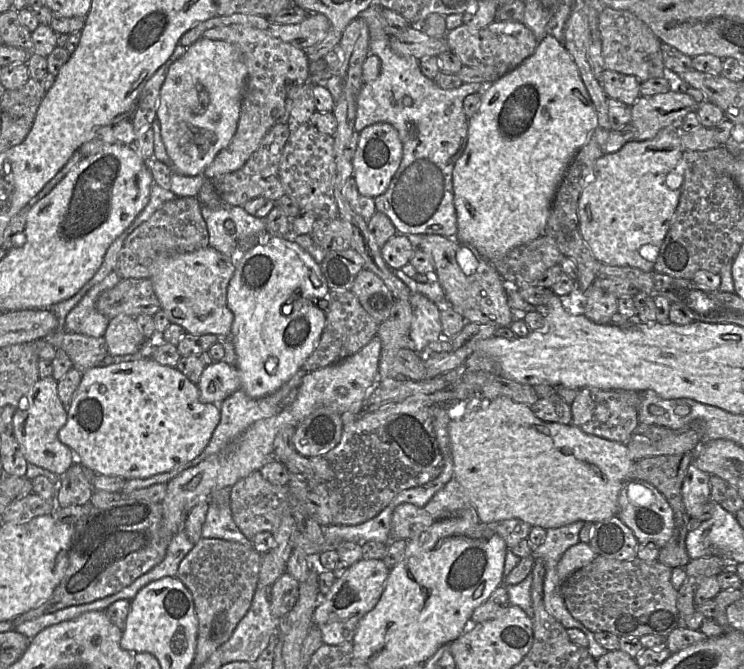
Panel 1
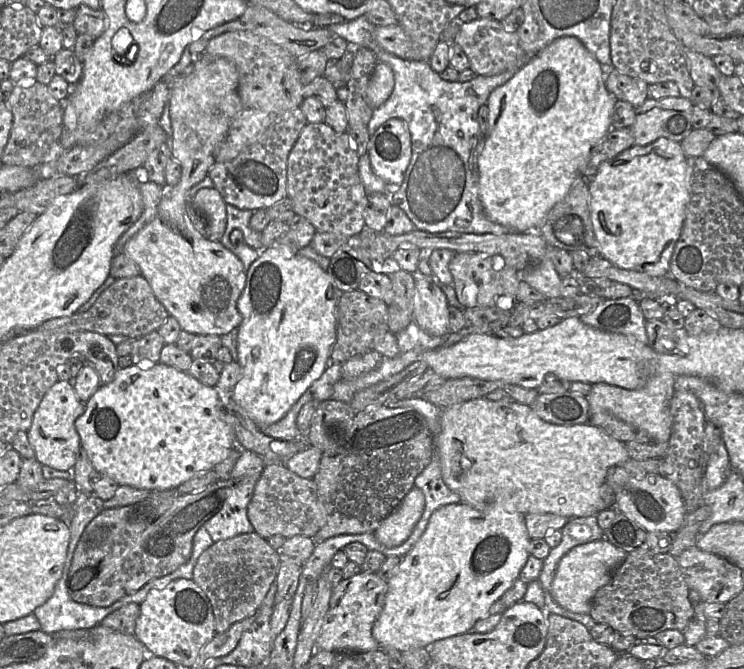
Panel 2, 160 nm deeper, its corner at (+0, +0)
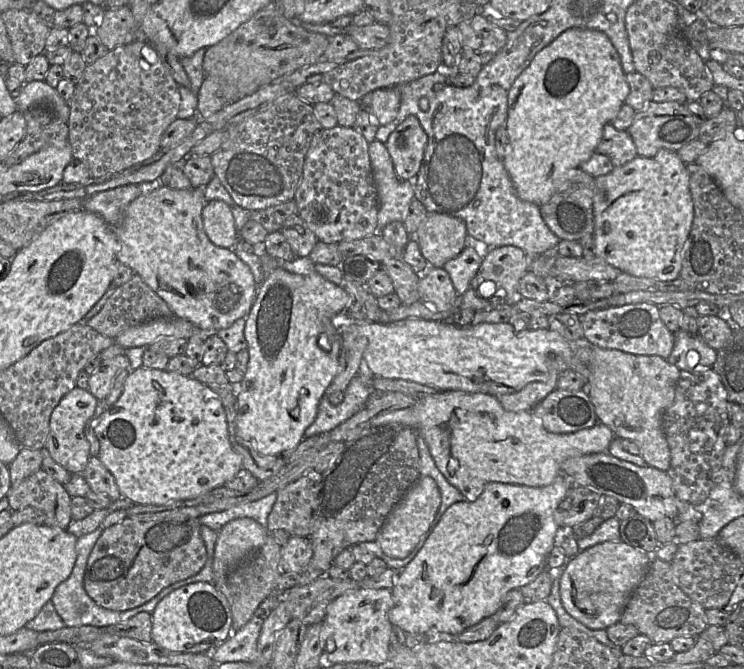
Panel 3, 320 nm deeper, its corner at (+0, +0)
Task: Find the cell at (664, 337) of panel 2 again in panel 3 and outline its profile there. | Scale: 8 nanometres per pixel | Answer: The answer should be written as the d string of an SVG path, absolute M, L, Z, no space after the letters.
M680 329L674 333L674 347L666 359L680 371L701 372L710 369L717 359L717 351L704 343L699 335Z

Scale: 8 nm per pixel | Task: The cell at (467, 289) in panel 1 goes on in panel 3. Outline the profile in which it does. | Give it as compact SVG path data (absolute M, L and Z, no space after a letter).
M501 246L488 249L482 263L470 282L470 287L478 290L483 281L492 281L498 288L487 300L499 303L499 297L507 304L517 300L518 285L521 278L529 270L530 256L515 246Z

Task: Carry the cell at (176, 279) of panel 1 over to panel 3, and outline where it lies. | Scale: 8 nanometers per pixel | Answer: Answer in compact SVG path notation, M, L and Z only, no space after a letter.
M163 185L134 199L125 209L121 222L112 227L117 238L117 262L124 263L170 307L173 316L194 324L201 333L214 333L247 317L258 285L249 266L233 249L214 245L205 233L202 210L206 205L206 186L174 190Z

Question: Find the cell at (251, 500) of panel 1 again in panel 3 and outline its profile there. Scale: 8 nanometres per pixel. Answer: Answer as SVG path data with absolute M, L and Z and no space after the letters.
M312 469L279 489L268 516L266 530L285 530L290 536L308 537L322 473Z

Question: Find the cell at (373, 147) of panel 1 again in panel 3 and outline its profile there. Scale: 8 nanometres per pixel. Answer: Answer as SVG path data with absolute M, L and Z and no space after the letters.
M410 115L390 134L385 146L401 180L416 178L424 157L428 137L418 118Z

